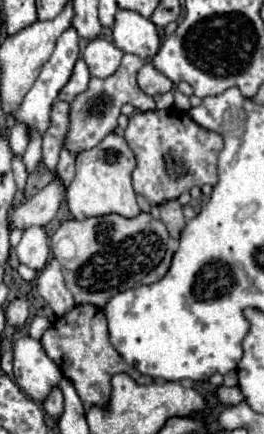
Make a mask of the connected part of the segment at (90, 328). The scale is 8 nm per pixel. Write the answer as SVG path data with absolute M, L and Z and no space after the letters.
M82 304L72 308L66 316L56 318L56 322L42 336L44 352L60 366L64 376L74 384L78 396L84 402L84 408L104 406L110 396L110 378L118 372L134 374L134 370L118 356L114 346L108 340L106 332L106 316L100 308L92 304Z

